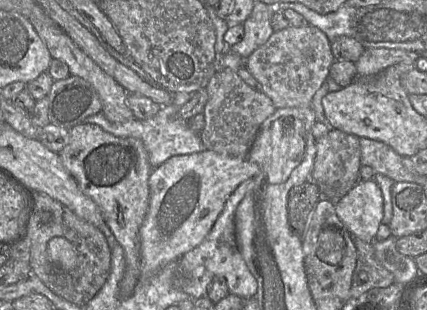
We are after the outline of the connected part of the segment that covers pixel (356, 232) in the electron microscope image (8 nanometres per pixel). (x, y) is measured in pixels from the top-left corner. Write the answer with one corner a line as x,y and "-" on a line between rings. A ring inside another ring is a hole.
372,179
357,182
339,201
336,213
351,235
366,242
375,240
384,215
383,195

